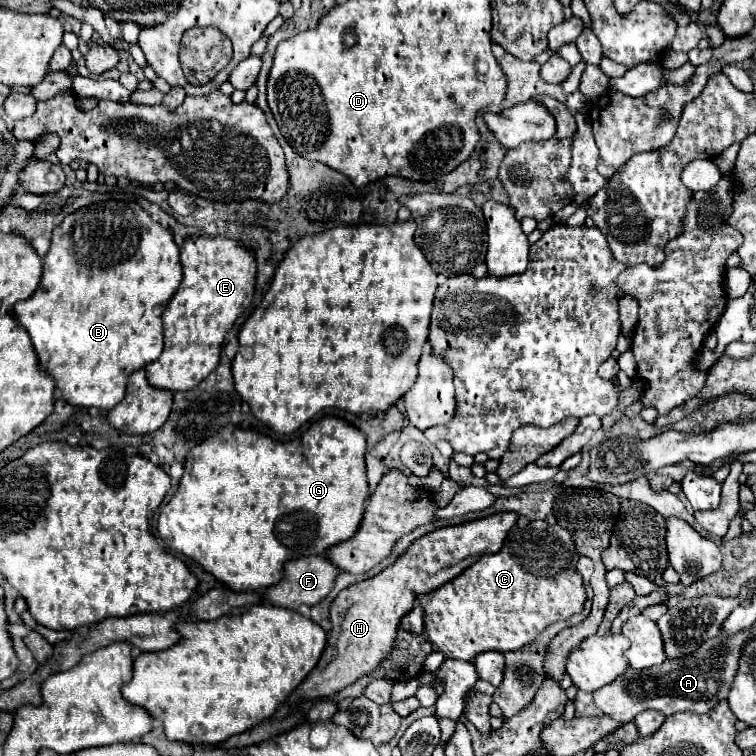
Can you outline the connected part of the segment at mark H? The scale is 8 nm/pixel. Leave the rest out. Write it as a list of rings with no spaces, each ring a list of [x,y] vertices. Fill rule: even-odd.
[[[500,513],[464,525],[436,529],[414,541],[394,565],[390,565],[376,577],[340,591],[330,607],[332,629],[328,633],[326,649],[314,671],[292,693],[288,703],[292,705],[294,701],[302,699],[334,695],[344,687],[352,685],[356,679],[370,675],[392,649],[400,619],[412,611],[414,599],[452,581],[464,569],[462,563],[466,563],[466,567],[470,565],[470,557],[484,557],[500,551],[506,533],[514,523],[516,517],[512,513]]]

